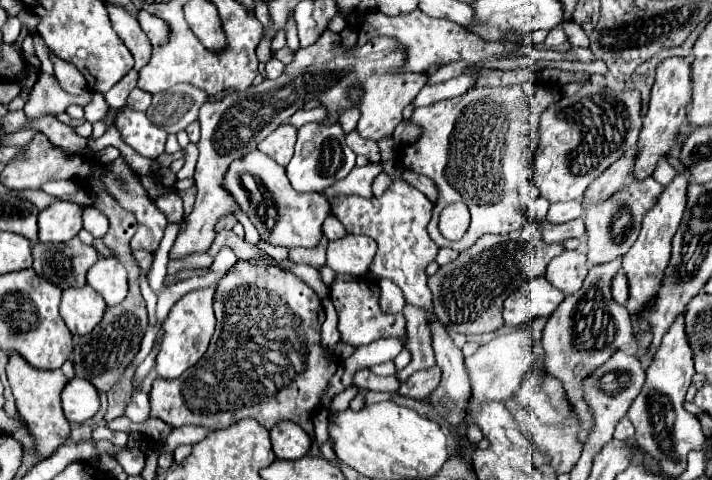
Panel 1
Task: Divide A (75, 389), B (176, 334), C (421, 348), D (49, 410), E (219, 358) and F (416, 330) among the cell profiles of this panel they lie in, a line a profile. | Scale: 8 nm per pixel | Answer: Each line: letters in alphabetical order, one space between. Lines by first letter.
A
B
C F
D
E

